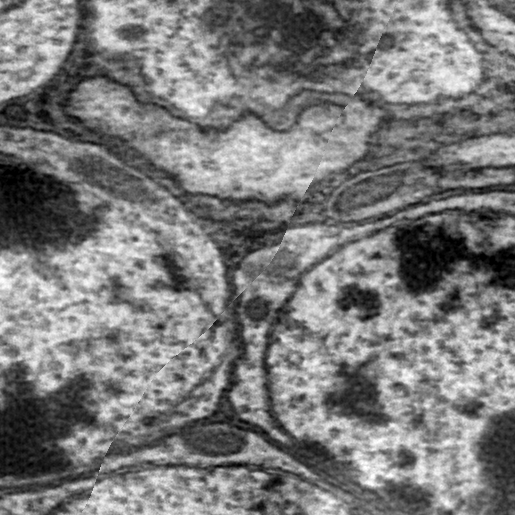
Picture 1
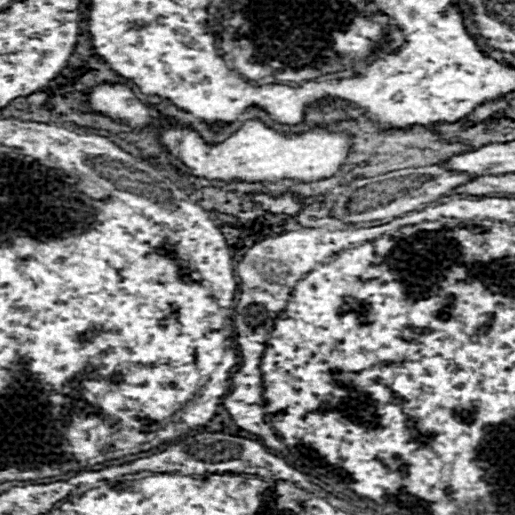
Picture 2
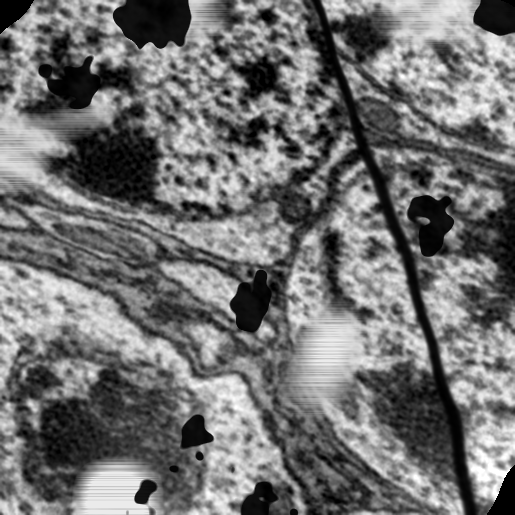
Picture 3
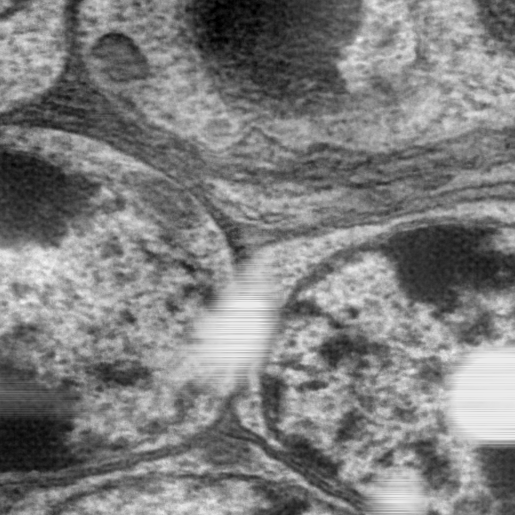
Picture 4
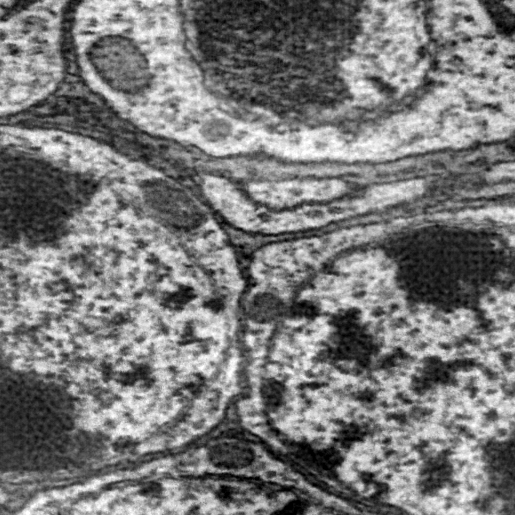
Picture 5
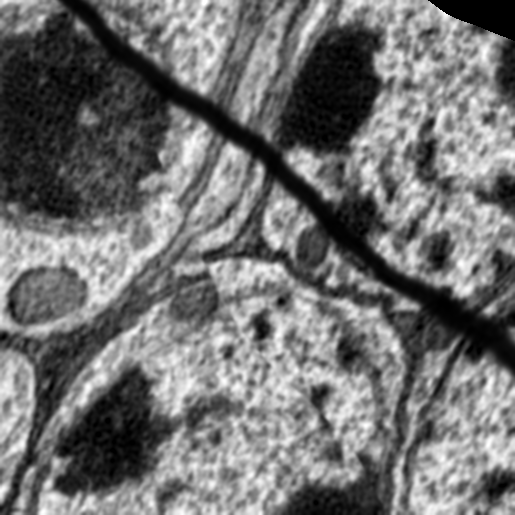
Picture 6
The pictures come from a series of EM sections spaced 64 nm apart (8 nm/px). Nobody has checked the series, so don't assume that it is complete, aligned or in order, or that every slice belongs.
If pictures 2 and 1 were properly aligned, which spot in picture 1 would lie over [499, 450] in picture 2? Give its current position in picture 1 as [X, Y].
[503, 442]

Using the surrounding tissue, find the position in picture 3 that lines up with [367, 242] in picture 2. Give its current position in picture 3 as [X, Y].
[162, 213]

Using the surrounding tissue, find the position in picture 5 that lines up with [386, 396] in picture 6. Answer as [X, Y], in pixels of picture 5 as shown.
[165, 436]

